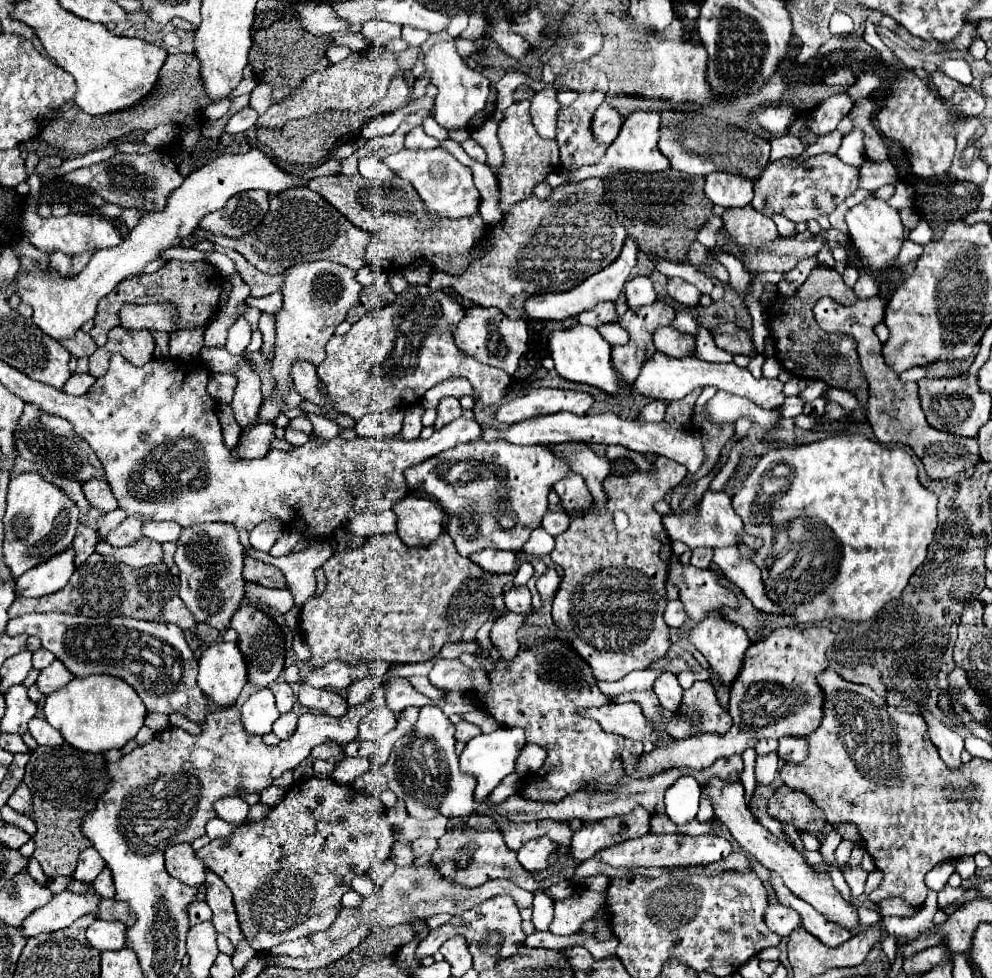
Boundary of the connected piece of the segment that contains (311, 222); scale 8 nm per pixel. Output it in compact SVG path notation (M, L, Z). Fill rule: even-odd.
M294 187L278 193L270 201L270 211L266 213L258 229L254 227L252 233L246 233L240 239L212 237L210 233L202 233L202 229L196 227L196 231L182 243L182 247L192 247L196 239L208 239L216 245L222 245L224 249L234 249L250 265L268 275L280 275L292 265L302 261L322 261L322 259L358 271L364 265L366 245L372 241L370 233L350 225L346 217L342 217L328 201L324 201L318 193L310 191L308 187ZM314 225L318 225L318 231L314 231Z

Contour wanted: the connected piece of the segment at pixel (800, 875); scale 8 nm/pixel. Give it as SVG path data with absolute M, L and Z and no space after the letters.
M712 777L706 785L702 785L702 793L710 799L712 807L714 807L714 815L720 823L724 823L730 833L734 835L734 839L750 853L754 855L764 867L768 867L770 871L778 873L784 881L784 885L800 899L804 899L806 903L810 903L816 911L820 911L822 915L826 915L832 923L836 923L842 929L848 929L852 933L856 933L862 925L858 919L858 907L852 901L846 901L840 891L834 887L830 873L818 873L804 857L802 853L798 853L788 841L782 841L778 837L774 837L766 827L762 827L750 813L746 799L744 799L744 785L740 781L724 781L718 777Z

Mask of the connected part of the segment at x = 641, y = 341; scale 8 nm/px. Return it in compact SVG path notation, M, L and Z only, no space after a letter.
M658 299L658 301L654 301L654 303L650 303L650 305L644 305L644 307L632 307L632 309L628 309L622 317L618 317L620 323L626 323L626 331L628 331L628 335L630 335L630 341L628 341L626 345L614 345L614 347L612 347L612 365L614 365L614 369L622 375L622 379L624 379L626 383L634 383L634 379L636 379L638 373L640 373L642 363L644 363L648 357L652 357L652 355L656 353L654 343L652 343L652 333L654 333L654 329L656 329L656 327L662 327L662 325L670 325L674 319L676 319L676 311L674 311L674 307L672 307L668 301L664 301L664 299Z

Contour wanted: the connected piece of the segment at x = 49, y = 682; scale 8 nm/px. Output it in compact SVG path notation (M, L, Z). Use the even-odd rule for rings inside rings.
M54 659L46 669L40 671L36 685L44 695L50 695L56 689L62 689L70 679L74 679L74 677L68 673L68 669L62 665L62 661Z

